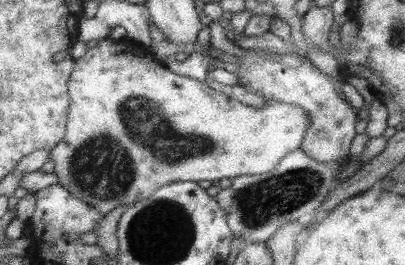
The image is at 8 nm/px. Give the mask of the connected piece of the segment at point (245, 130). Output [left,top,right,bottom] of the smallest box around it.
[49,37,310,216]

